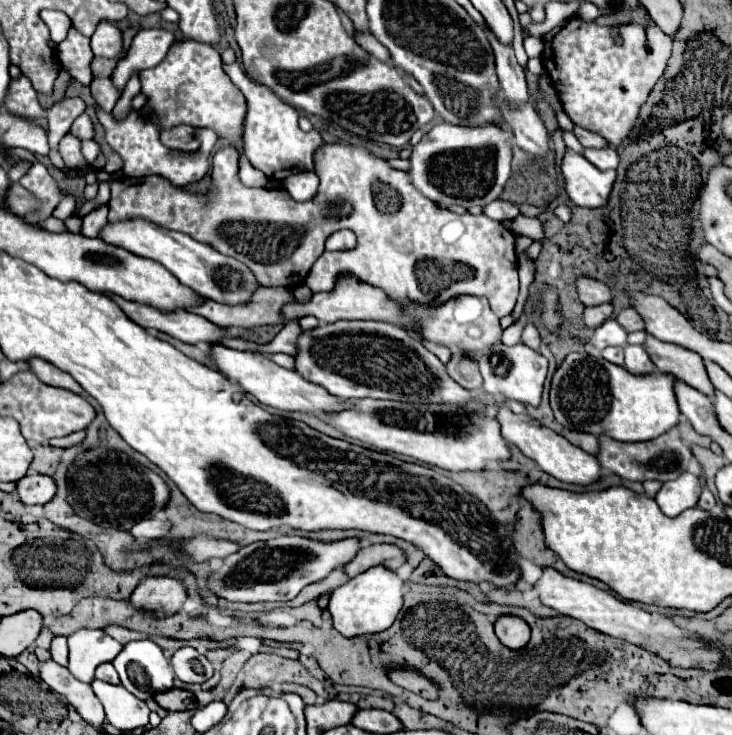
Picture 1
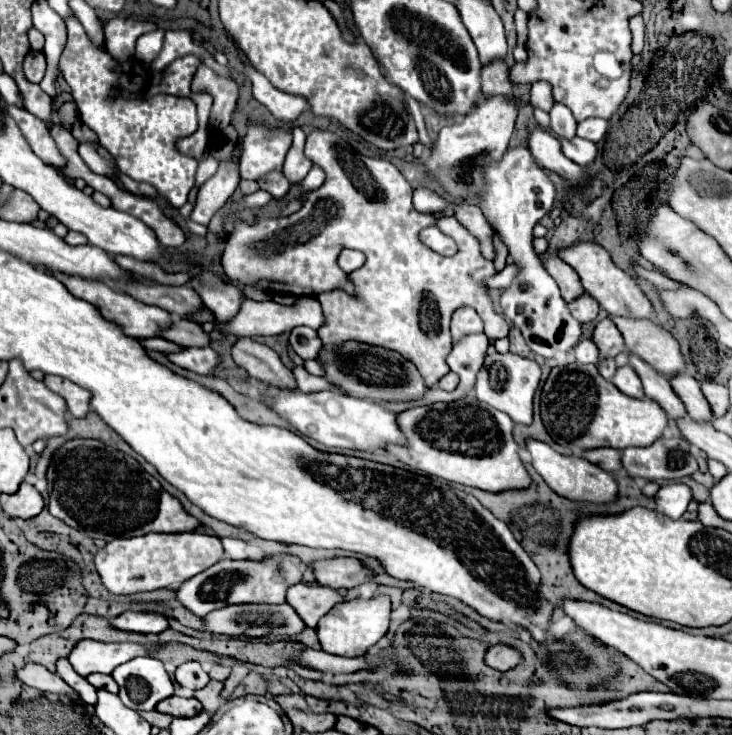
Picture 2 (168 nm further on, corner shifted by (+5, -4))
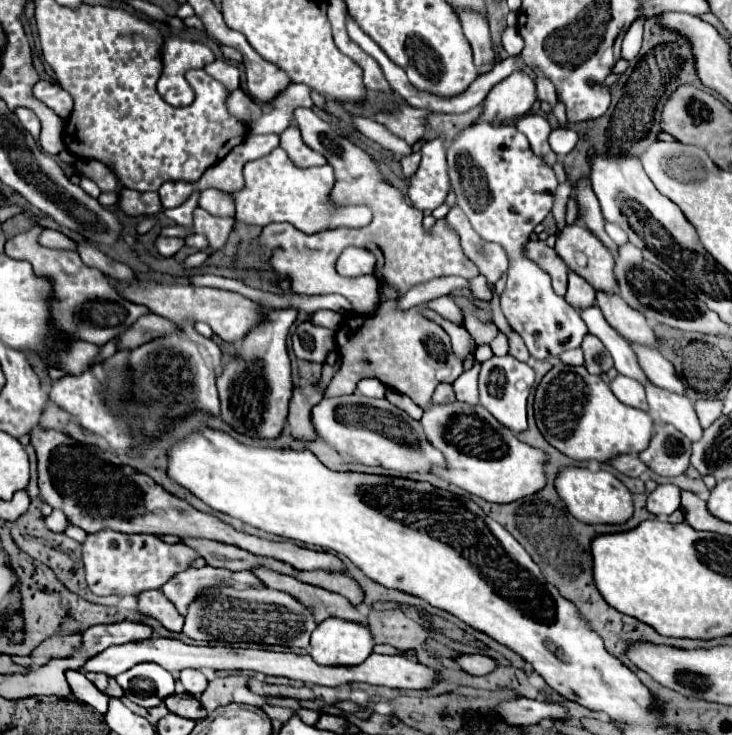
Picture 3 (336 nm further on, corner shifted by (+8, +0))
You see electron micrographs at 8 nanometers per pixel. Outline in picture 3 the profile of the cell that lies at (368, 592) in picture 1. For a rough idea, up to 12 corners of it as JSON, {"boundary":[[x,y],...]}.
{"boundary":[[327,618],[309,654],[321,666],[357,666],[373,646],[369,626]]}

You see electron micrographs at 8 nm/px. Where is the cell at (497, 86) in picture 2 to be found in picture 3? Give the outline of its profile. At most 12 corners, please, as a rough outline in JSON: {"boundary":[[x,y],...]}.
{"boundary":[[453,8],[475,66],[495,62],[487,18]]}

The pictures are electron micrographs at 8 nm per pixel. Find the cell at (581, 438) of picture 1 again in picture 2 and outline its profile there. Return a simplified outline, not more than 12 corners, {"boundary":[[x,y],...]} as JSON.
{"boundary":[[582,450],[582,458],[606,472],[616,472],[618,450]]}

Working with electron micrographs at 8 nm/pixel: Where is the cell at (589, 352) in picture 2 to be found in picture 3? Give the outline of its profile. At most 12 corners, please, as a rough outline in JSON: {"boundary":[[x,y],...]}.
{"boundary":[[581,348],[559,354],[559,360],[569,366],[583,364]]}

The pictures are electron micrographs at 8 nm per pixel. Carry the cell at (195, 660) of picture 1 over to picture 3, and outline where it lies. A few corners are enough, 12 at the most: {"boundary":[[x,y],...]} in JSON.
{"boundary":[[183,670],[179,680],[193,696],[201,696],[207,678],[199,670]]}

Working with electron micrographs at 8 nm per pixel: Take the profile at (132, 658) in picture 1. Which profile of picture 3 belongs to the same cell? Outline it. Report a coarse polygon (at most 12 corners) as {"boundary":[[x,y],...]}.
{"boundary":[[153,662],[119,674],[125,696],[143,708],[175,692],[175,678]]}

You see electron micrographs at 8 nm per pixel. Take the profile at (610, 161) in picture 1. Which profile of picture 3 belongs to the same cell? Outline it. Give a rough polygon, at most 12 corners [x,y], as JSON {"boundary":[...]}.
{"boundary":[[563,126],[551,130],[549,146],[557,156],[569,154],[579,136]]}

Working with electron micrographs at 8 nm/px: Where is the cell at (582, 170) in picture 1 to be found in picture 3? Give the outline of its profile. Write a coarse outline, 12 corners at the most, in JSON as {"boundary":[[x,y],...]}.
{"boundary":[[525,114],[515,124],[531,150],[549,166],[557,154],[547,142],[549,122],[539,114]]}

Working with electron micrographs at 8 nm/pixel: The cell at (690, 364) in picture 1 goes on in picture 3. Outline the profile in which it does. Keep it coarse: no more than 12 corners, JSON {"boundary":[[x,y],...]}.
{"boundary":[[597,292],[605,320],[631,342],[655,346],[643,314],[615,292]]}

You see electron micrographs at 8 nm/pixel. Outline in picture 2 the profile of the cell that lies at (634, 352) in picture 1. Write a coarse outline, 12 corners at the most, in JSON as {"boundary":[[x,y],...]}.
{"boundary":[[630,364],[616,370],[612,384],[628,396],[644,396],[642,380]]}

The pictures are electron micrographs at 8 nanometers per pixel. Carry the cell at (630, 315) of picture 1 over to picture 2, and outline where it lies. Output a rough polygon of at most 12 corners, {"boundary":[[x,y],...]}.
{"boundary":[[610,318],[598,322],[592,338],[600,358],[624,350],[624,338]]}

